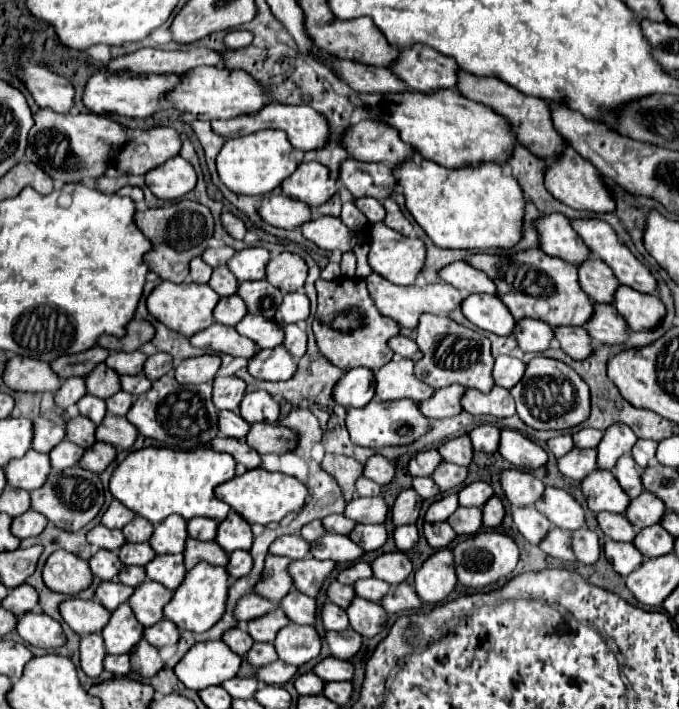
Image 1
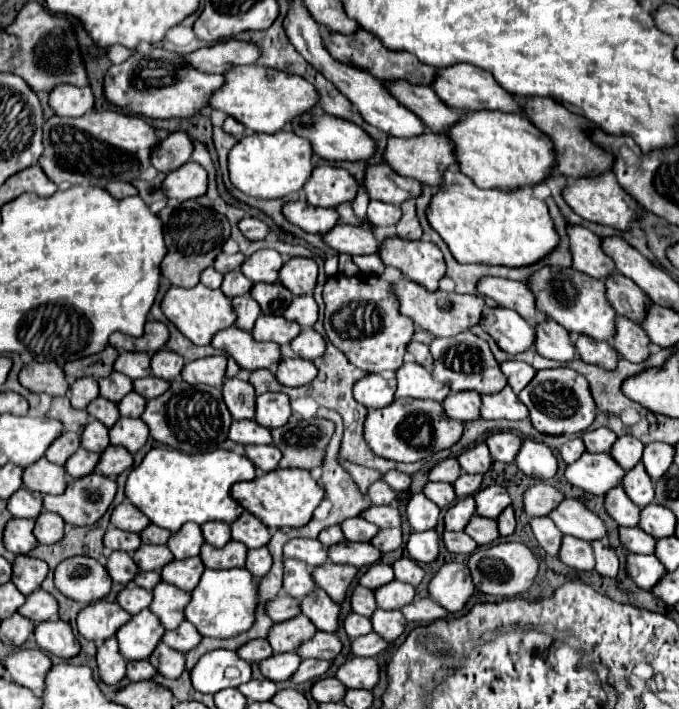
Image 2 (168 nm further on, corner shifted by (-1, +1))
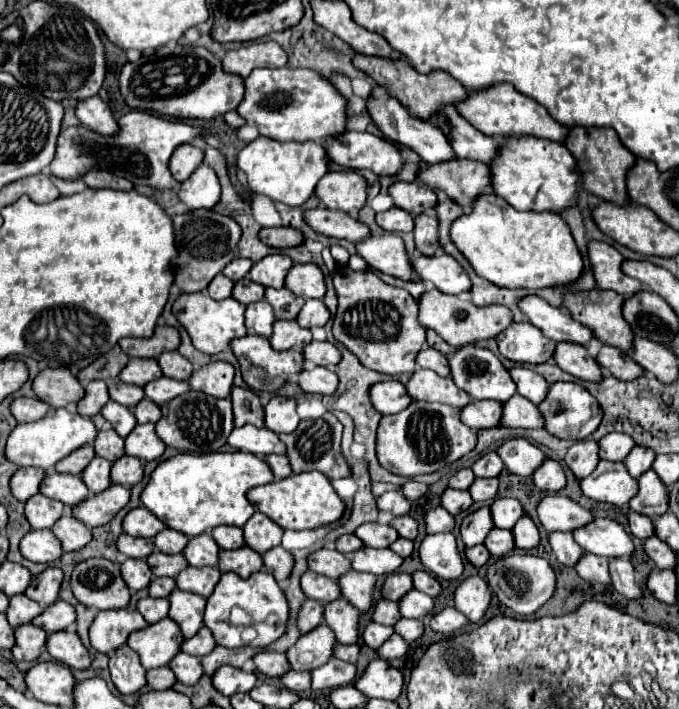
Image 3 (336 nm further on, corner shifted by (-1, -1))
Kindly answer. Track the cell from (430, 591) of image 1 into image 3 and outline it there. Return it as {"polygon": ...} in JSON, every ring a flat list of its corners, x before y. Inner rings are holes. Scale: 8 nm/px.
{"polygon":[[470,576,462,580,460,586,456,588,456,594,454,594,456,610,460,610,470,622,478,624,484,618,484,614,488,612,492,596,494,594,484,578]]}

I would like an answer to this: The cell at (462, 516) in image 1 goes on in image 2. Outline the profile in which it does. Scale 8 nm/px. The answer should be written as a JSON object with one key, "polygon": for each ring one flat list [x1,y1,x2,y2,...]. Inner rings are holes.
{"polygon":[[474,516,470,518,470,522,466,524,466,530,464,530,470,538,474,538,480,546,482,544,490,544,494,542,500,534,498,534,498,526,496,526,496,520,490,520,490,518,482,518,482,516]]}

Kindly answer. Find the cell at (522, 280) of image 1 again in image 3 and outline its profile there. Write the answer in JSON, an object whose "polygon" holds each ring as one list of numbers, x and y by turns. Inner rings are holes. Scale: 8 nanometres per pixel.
{"polygon":[[592,290,592,292,576,292,576,294,566,294,566,308,570,310,570,314,574,316,574,320,582,322,584,326,590,326,596,336,614,348,620,348,622,352,626,352,628,356,632,354,632,346,634,346,634,332,630,328,630,324,624,320,622,316,622,304,624,304,624,296,612,290]]}

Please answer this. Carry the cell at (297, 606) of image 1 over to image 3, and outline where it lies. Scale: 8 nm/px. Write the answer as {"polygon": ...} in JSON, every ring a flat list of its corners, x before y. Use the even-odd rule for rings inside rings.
{"polygon":[[346,598,326,604,324,620,334,630,336,640,340,644,356,644,358,642,360,610,354,608]]}

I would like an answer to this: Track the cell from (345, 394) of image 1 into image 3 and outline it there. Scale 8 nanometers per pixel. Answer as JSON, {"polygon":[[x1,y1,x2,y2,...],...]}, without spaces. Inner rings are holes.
{"polygon":[[388,380,388,382,378,382,370,388,370,398,372,404,378,412,386,414,396,414,408,408,412,398,406,392,406,386,398,380]]}

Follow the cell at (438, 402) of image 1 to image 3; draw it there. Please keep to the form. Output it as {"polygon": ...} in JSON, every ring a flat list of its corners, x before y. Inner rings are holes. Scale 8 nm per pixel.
{"polygon":[[498,400,470,402,466,408,462,408,460,418,466,426,470,426,474,430,496,428,496,426,500,426,500,418,502,418,502,402,498,402]]}

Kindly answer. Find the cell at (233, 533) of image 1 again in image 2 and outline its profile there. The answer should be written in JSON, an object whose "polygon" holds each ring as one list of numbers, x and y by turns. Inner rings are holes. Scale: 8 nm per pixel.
{"polygon":[[244,510,244,514,238,516,238,520,234,520,230,524,230,528,232,528,232,540,242,542,248,548,262,548,270,540,268,528,246,510]]}

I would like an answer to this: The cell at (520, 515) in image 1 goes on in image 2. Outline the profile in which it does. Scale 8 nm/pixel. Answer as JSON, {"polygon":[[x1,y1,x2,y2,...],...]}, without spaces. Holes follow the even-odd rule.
{"polygon":[[538,516,538,518,530,518,530,528,532,528,532,534,536,536,538,544,550,556,556,556,560,542,562,542,562,532,558,532,556,524,548,516]]}

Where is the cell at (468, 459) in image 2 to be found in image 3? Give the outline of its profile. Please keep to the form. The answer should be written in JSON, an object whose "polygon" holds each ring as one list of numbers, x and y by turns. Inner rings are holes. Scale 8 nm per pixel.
{"polygon":[[496,452,484,454,484,456,472,466,472,470,474,470,474,474,476,474,478,478,494,478,494,476,498,476,498,474,502,472,502,468,504,468,502,458,500,458]]}

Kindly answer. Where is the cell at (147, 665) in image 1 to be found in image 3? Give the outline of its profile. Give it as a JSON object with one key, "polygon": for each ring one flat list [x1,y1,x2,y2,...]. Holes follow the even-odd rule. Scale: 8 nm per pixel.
{"polygon":[[180,652,178,656,174,656,168,666,174,670,174,674,178,676,178,680,180,680,182,684,194,686,194,684,198,684,198,680,204,676,200,658,194,658,194,656,184,654,184,652]]}

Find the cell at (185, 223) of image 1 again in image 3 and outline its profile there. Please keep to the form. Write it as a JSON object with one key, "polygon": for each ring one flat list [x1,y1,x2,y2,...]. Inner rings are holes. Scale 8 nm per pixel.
{"polygon":[[190,210,186,214,176,214,172,216,172,222,176,230,176,246,180,252,180,256,176,258,176,286,180,286,182,292,188,294,204,292,210,280,214,280,214,276,234,260,234,252,240,240,240,228,228,216,216,214,212,210]]}

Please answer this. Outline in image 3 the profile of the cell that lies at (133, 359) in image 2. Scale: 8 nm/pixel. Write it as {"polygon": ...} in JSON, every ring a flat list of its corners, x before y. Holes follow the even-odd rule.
{"polygon":[[130,358,128,366,120,372,120,380,126,384,136,384,136,386,146,386,152,380,158,380,162,376,162,370,154,358]]}

